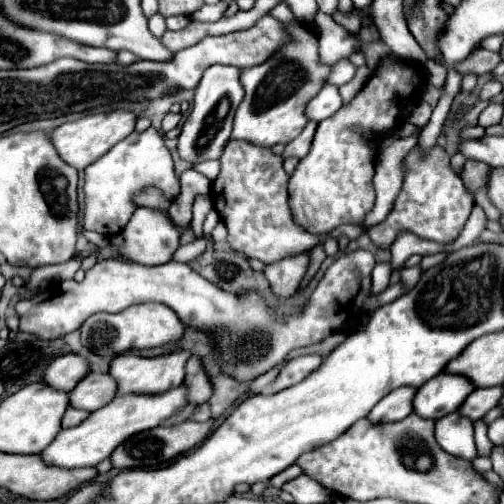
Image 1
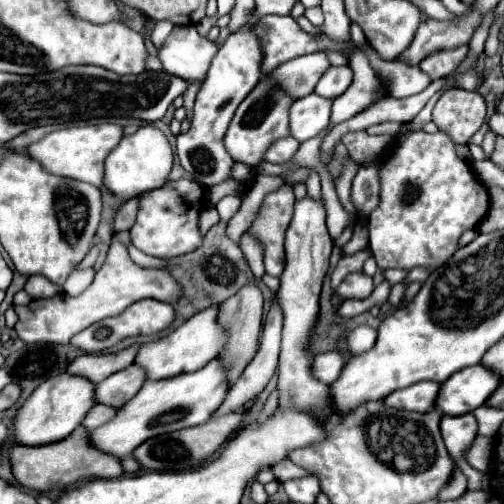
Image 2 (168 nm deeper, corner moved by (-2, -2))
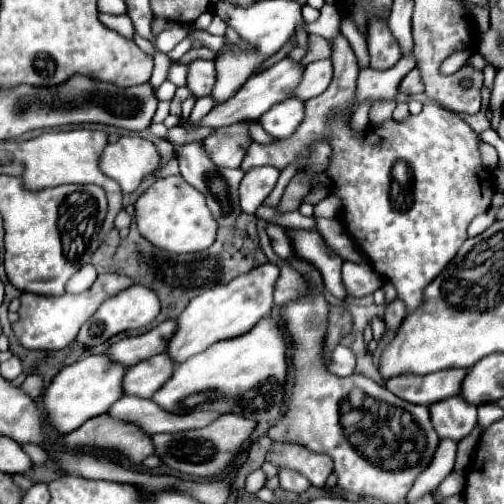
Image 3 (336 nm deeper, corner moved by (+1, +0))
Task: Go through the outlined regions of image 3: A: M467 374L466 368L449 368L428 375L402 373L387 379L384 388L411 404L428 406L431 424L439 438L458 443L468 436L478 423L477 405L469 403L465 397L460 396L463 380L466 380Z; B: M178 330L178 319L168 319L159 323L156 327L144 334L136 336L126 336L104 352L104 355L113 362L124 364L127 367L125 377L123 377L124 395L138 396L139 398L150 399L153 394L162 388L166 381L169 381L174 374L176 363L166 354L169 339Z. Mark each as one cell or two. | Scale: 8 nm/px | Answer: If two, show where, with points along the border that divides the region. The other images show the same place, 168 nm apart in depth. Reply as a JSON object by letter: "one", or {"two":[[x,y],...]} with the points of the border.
{"A":{"two":[[459,395],[451,395],[427,405]]},"B":{"two":[[165,353],[152,355],[127,367]]}}

